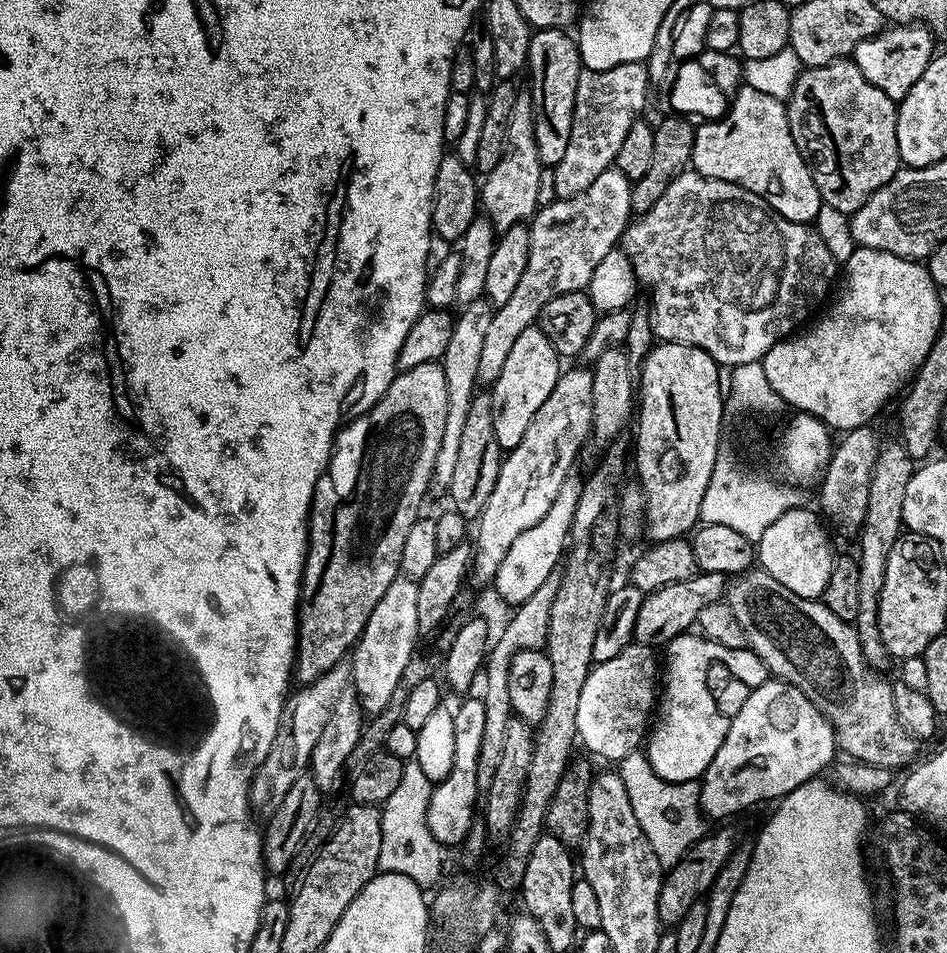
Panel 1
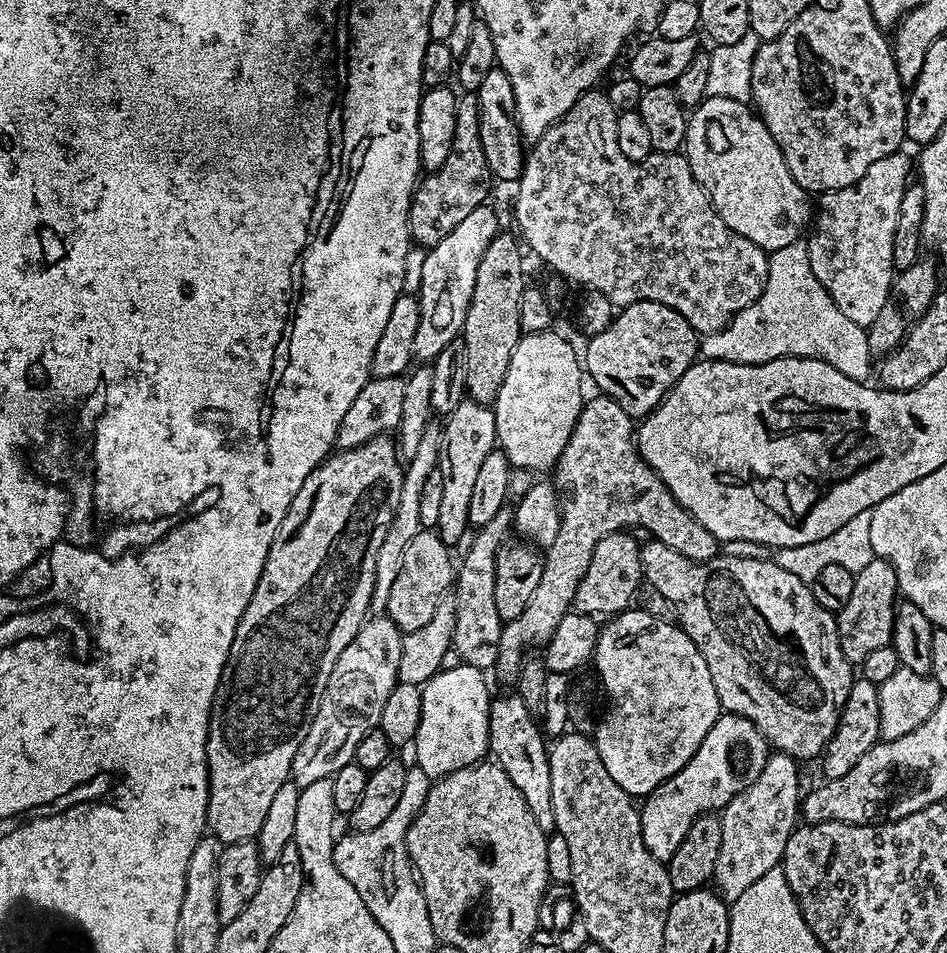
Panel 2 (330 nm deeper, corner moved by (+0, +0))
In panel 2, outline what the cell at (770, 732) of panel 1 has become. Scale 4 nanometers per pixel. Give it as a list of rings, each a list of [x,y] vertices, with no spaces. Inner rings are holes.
[[[722,714],[710,726],[710,734],[702,738],[702,746],[666,782],[659,784],[650,795],[643,797],[639,805],[642,842],[654,858],[667,861],[678,850],[682,838],[686,838],[686,830],[690,830],[690,822],[705,814],[719,813],[732,799],[758,774],[762,774],[762,766],[766,766],[770,755],[768,739],[760,733],[758,726],[741,716]]]

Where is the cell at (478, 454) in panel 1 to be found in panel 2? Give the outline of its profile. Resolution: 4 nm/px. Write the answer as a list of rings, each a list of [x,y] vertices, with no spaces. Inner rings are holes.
[[[501,230],[492,239],[490,246],[486,246],[486,254],[482,254],[482,262],[478,262],[478,275],[474,277],[474,298],[470,298],[470,310],[466,310],[462,333],[466,354],[464,390],[467,399],[489,406],[496,400],[503,379],[506,378],[511,355],[522,335],[518,322],[518,302],[522,302],[522,290],[526,287],[525,253],[521,241],[513,233],[512,236],[507,230]]]

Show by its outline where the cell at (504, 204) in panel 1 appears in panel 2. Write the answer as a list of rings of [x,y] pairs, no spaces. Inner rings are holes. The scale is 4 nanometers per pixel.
[[[487,203],[479,204],[467,218],[462,218],[442,242],[429,248],[422,265],[422,278],[418,299],[420,317],[414,338],[413,357],[420,362],[433,362],[464,331],[466,310],[470,310],[470,298],[474,298],[474,277],[478,275],[478,262],[486,254],[486,246],[501,231],[502,224],[496,212]]]

